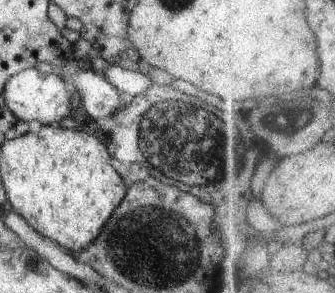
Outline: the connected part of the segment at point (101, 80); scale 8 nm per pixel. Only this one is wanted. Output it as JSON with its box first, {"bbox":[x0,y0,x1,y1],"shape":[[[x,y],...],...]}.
{"bbox":[57,70,121,123],"shape":[[[59,70],[57,75],[67,83],[67,87],[72,92],[78,92],[81,97],[80,101],[83,102],[85,113],[95,122],[98,123],[99,119],[110,117],[121,109],[121,93],[101,75],[101,72],[81,70],[72,76],[64,76],[61,74],[61,70]]]}

